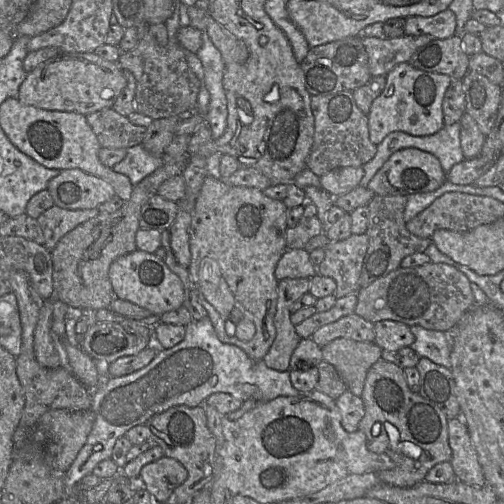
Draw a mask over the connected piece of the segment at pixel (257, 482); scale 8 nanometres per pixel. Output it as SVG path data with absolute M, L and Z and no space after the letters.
M316 390L259 403L237 420L222 417L222 427L222 444L217 443L217 479L223 480L223 485L233 496L247 496L260 503L300 498L348 475L377 473L396 467L386 454L376 454L367 448L362 431L347 432L342 426L336 401Z

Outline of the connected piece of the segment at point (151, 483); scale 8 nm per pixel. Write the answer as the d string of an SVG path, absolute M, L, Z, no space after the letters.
M164 456L146 464L141 469L137 486L143 486L153 496L155 503L168 503L172 500L174 489L181 485L187 477L187 469L178 460Z

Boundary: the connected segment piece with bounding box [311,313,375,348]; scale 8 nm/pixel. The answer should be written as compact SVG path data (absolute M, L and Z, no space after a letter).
M353 313L317 329L311 339L321 348L337 338L348 338L360 342L374 342L374 323Z

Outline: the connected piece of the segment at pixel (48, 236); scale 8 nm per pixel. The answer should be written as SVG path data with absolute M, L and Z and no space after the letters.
M54 204L37 218L44 236L43 246L51 253L64 235L99 213L98 208L70 210Z

